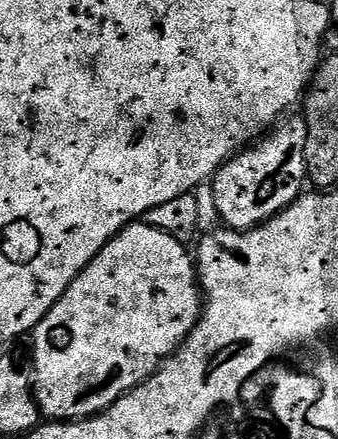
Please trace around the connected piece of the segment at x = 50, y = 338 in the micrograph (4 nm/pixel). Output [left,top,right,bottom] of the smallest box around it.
[33,222,201,422]

